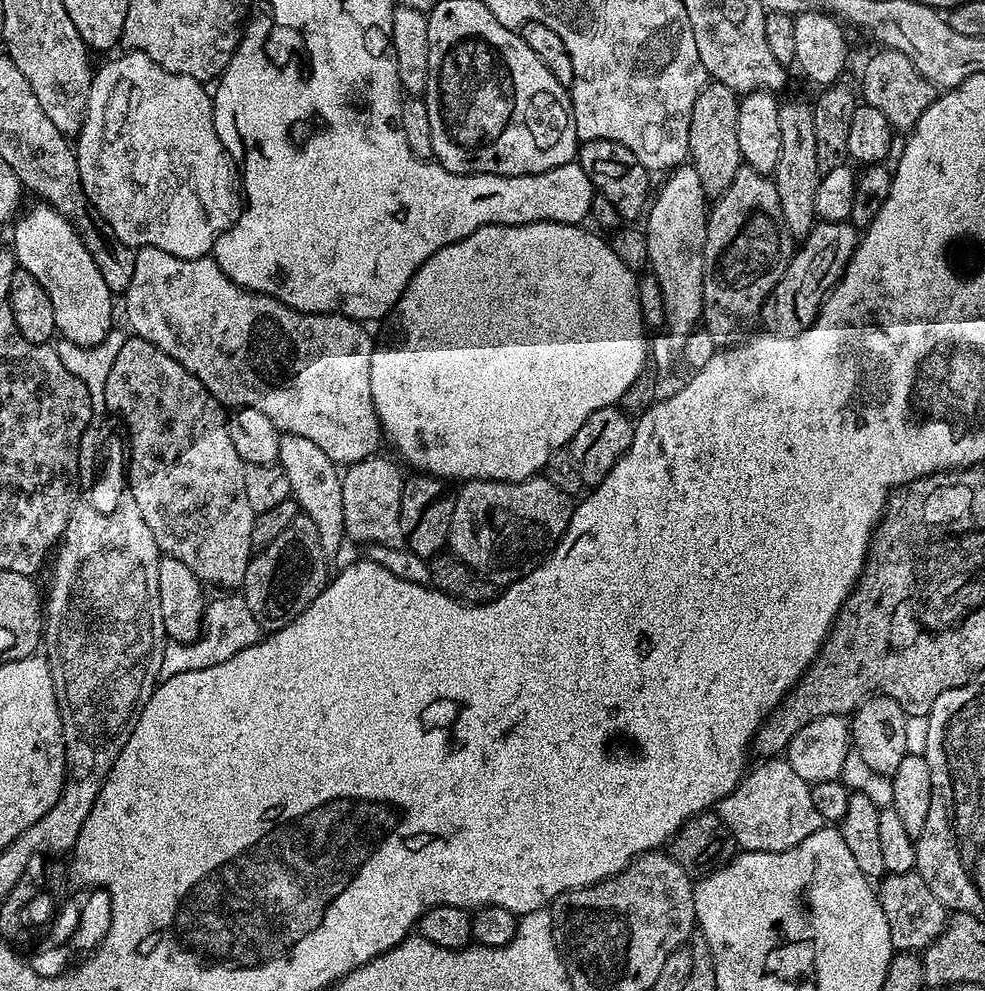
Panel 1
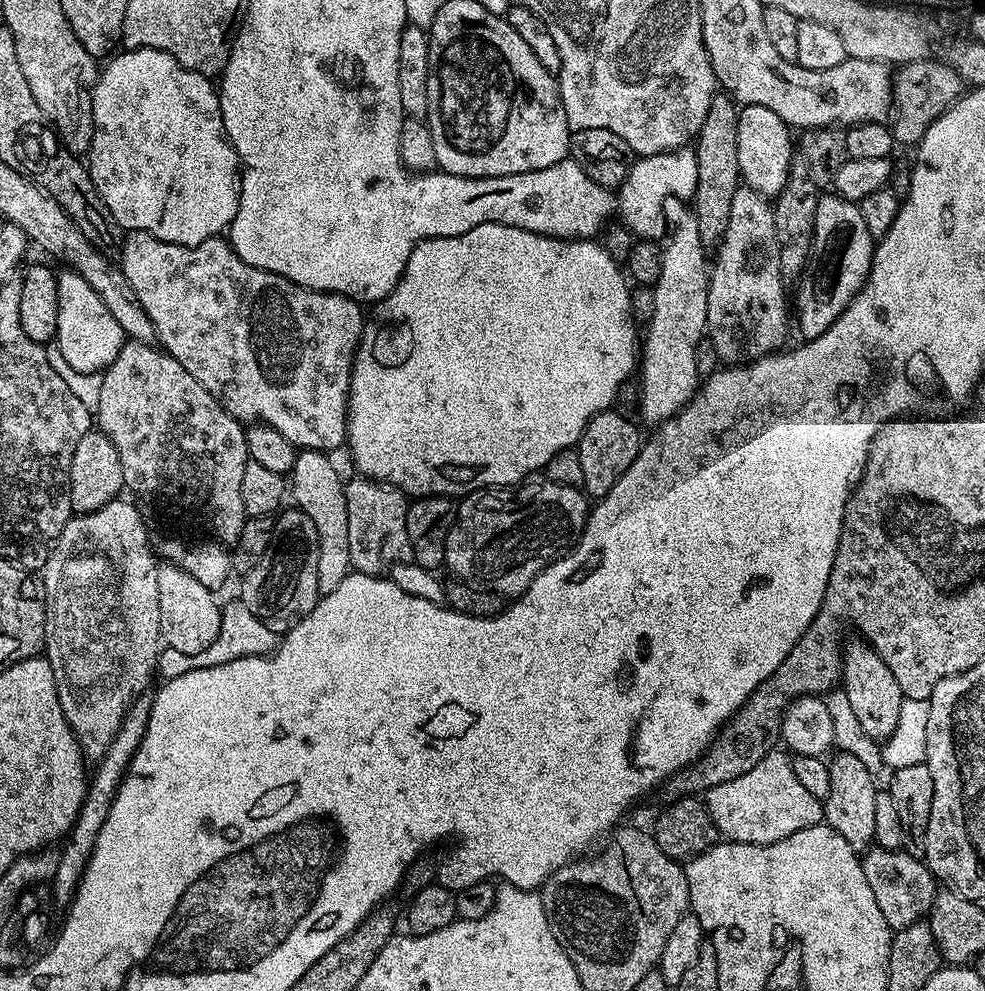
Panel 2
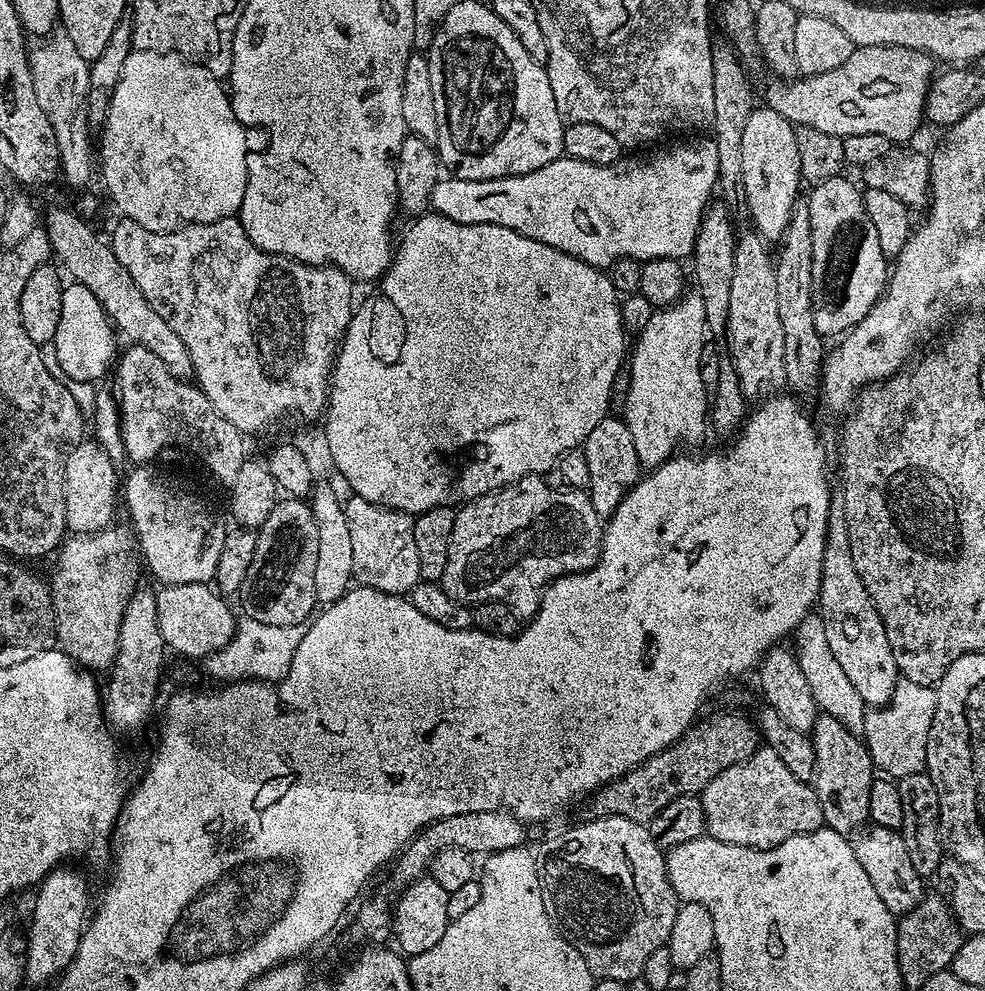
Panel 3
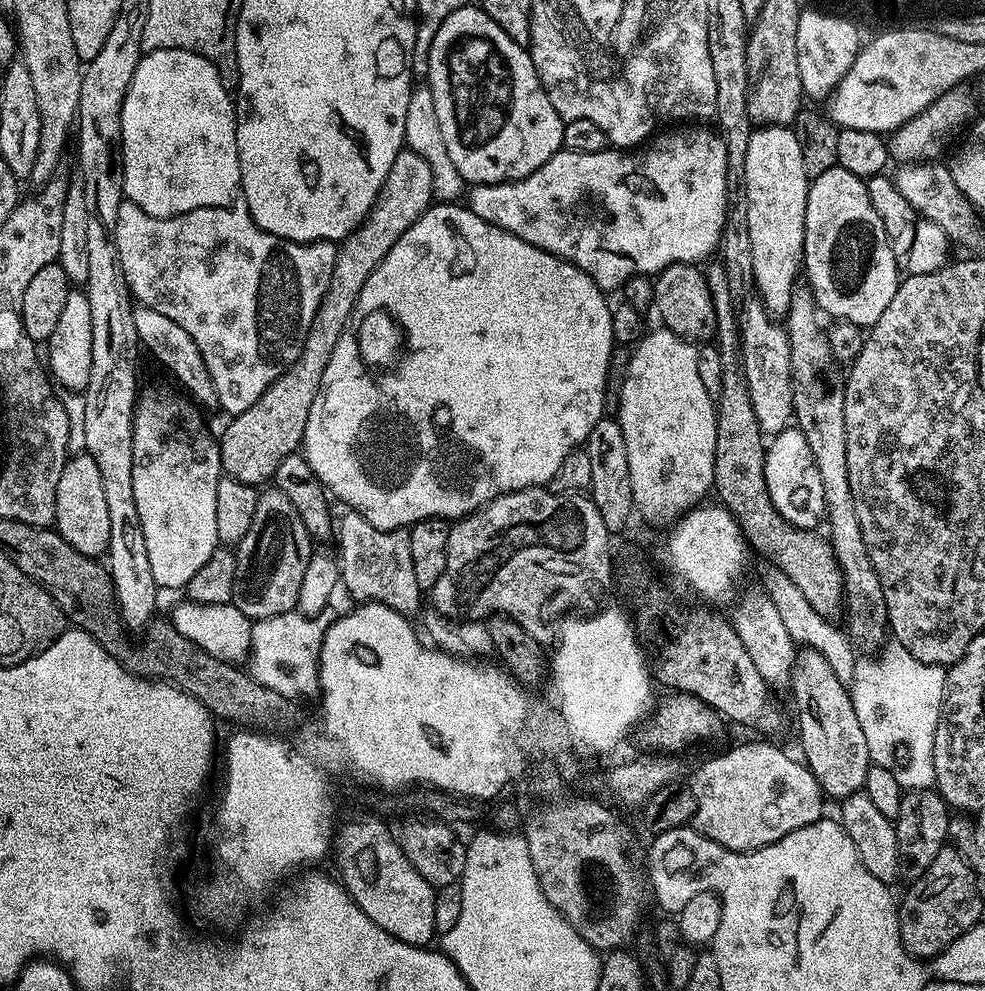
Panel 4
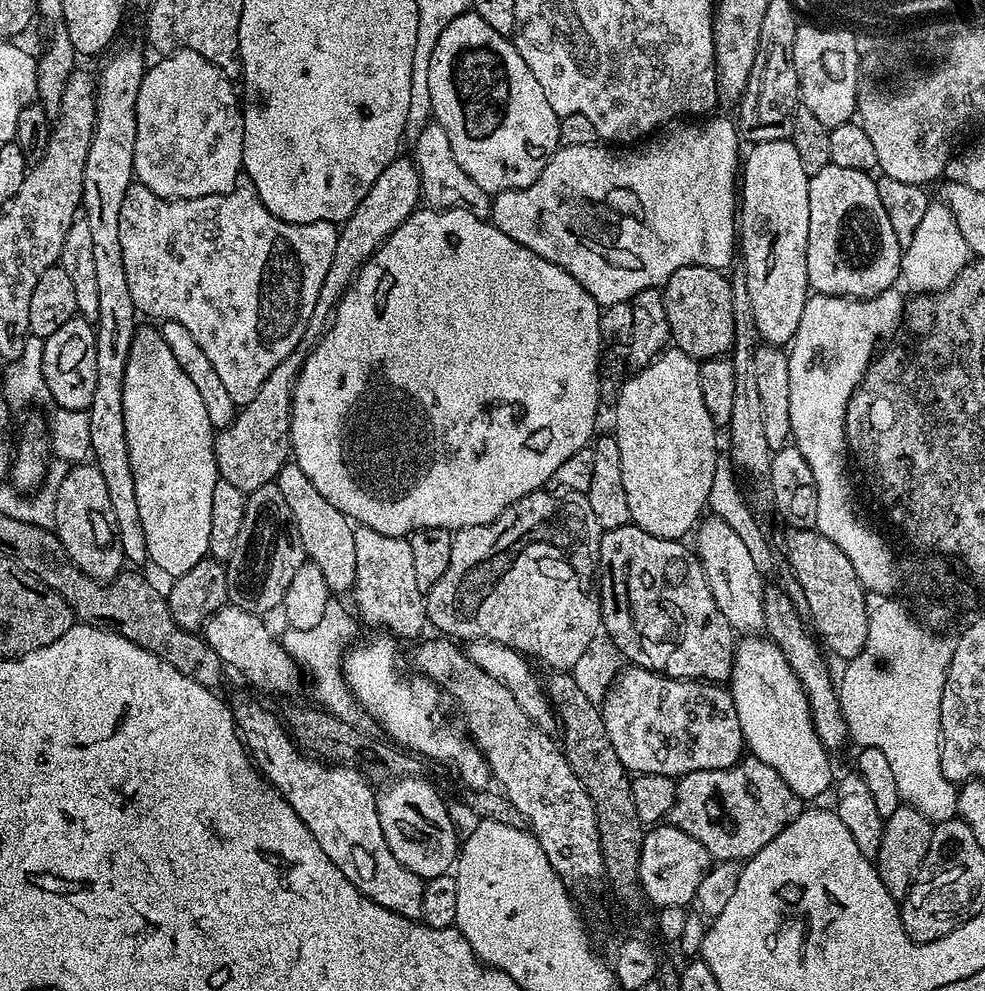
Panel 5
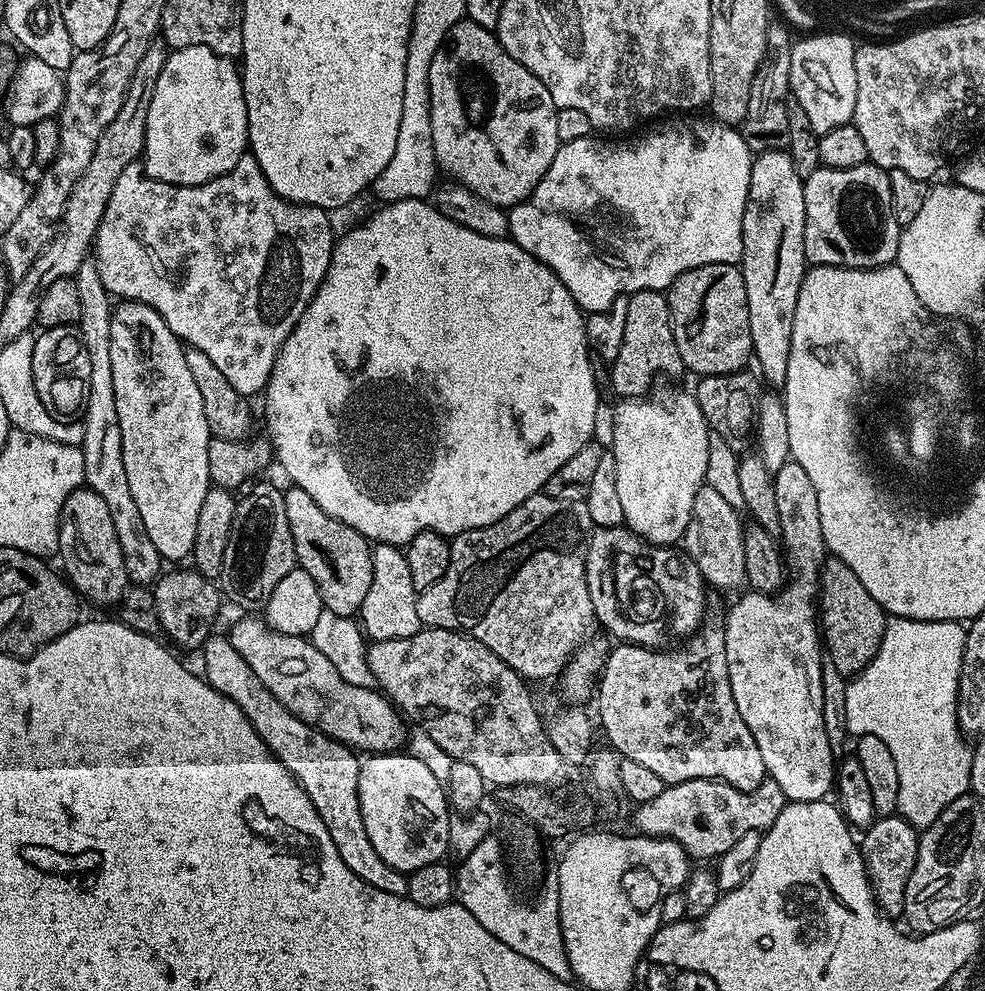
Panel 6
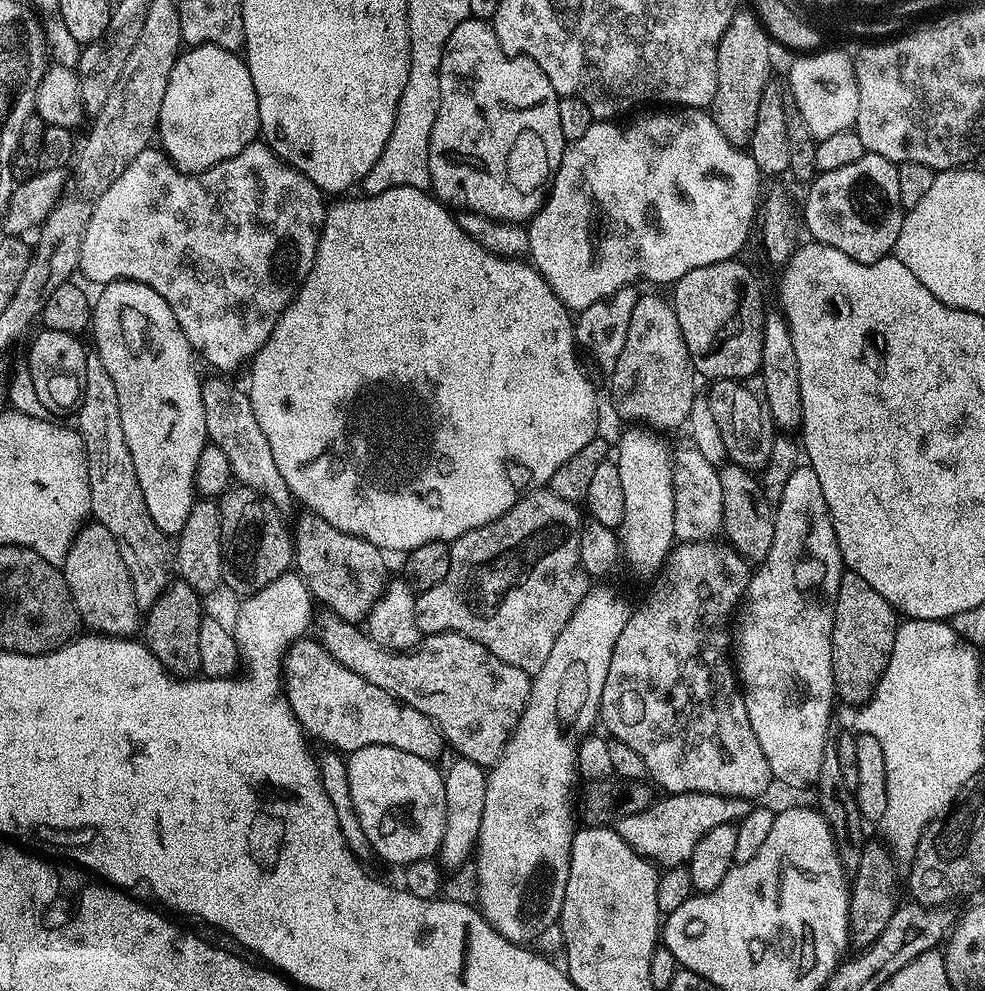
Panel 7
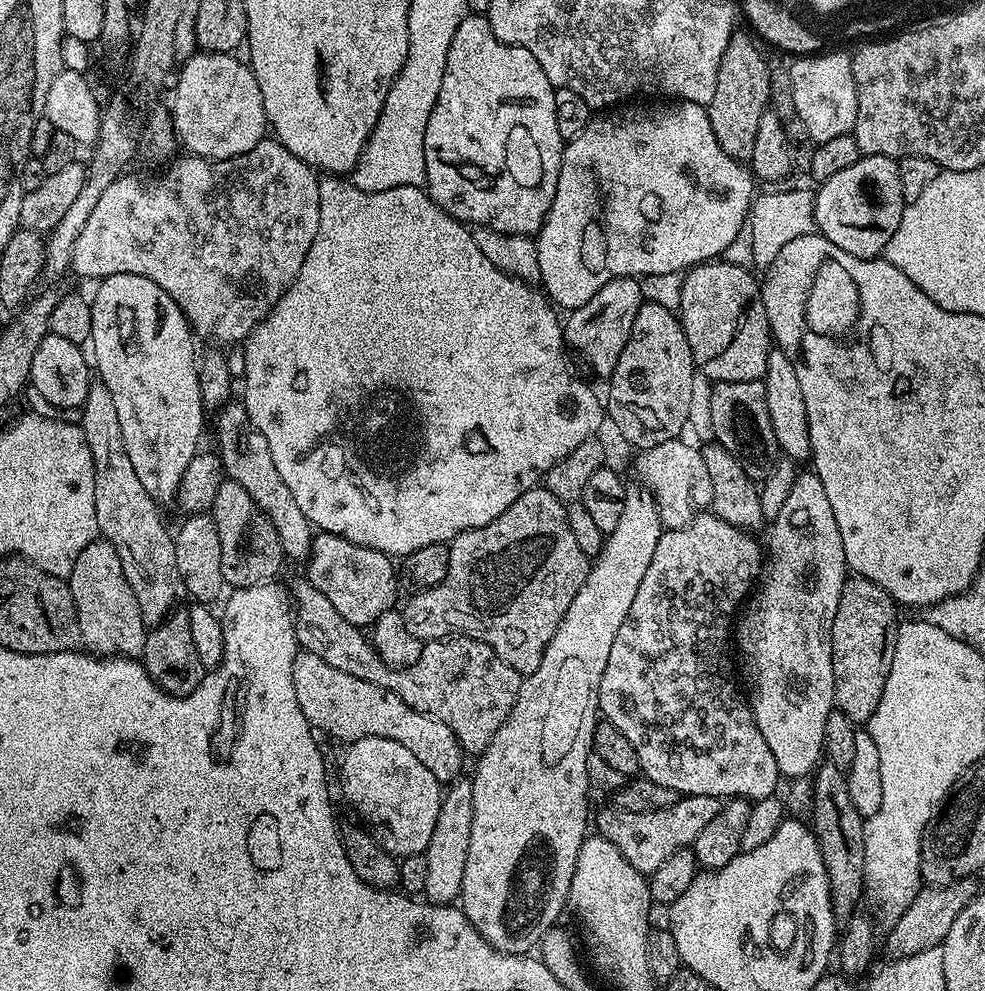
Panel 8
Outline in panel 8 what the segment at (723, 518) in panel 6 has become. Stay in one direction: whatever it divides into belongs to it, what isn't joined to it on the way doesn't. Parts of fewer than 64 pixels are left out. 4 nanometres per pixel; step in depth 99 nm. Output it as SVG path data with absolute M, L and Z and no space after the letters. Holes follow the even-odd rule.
M682 438L667 440L658 446L643 449L637 456L637 480L651 493L665 529L684 528L693 516L703 513L713 500L711 477L706 469L700 448L690 445Z

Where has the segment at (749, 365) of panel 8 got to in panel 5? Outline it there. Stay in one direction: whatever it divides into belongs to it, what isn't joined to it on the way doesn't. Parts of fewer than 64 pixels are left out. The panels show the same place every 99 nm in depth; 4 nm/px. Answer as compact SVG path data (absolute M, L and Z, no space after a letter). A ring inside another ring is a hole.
M682 266L662 285L666 322L670 322L671 343L693 360L728 356L734 342L734 298L732 282L719 268Z

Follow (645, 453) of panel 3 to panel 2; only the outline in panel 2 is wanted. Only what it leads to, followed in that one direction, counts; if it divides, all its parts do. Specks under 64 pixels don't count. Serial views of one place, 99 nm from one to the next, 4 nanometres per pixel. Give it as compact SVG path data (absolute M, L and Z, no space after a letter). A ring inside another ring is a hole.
M671 196L664 200L664 222L668 229L666 232L667 239L663 241L662 251L660 254L660 273L656 279L655 284L651 285L652 293L654 294L654 314L646 321L646 328L648 333L643 333L642 336L642 355L638 360L638 376L640 372L640 416L645 420L649 426L655 426L669 420L671 416L676 416L683 410L688 403L692 401L693 396L698 391L698 377L696 374L696 347L700 340L705 339L706 329L708 323L706 322L706 302L708 301L708 273L710 271L710 260L704 252L706 252L706 245L702 242L702 238L698 238L698 222L696 221L696 214L685 201L680 200L677 196Z

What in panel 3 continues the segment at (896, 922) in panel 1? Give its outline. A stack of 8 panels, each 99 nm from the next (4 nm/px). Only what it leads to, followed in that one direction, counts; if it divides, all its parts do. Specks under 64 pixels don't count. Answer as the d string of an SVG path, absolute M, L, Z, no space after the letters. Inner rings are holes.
M868 822L864 827L851 833L850 839L854 858L858 858L858 863L861 864L862 870L866 870L870 883L878 893L878 898L882 898L886 910L890 910L893 916L897 918L903 916L924 898L925 877L920 876L918 870L914 870L910 854L906 854L906 842L897 829Z

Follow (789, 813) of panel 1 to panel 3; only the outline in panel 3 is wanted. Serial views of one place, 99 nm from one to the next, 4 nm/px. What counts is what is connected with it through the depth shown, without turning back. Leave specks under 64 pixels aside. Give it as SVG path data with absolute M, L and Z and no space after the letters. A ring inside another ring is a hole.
M767 746L757 748L753 756L734 766L726 766L718 778L710 778L699 797L707 835L734 846L773 848L786 842L786 838L825 827L815 787L809 781L794 778L790 766Z

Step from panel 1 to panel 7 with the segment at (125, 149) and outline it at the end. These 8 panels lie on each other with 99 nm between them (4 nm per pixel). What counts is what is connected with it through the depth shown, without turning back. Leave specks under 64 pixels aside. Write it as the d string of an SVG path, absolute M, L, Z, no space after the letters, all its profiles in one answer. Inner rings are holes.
M198 44L181 51L166 82L158 129L159 147L173 167L185 174L205 172L215 164L234 158L259 136L258 98L254 94L254 82L250 82L247 63L237 53L213 44Z

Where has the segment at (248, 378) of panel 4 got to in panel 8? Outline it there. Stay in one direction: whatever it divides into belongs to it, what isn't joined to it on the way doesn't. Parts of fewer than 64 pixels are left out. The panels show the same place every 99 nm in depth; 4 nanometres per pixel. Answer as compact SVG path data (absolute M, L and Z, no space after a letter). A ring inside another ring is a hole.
M265 138L254 146L254 150L246 150L246 154L232 156L228 160L202 160L198 156L185 155L185 160L177 159L167 165L168 172L160 176L153 184L148 184L143 188L140 180L136 176L121 174L117 176L106 190L102 190L102 198L94 205L94 210L90 210L90 216L86 218L86 224L82 226L82 232L78 234L78 242L74 242L74 254L72 255L73 273L80 276L96 276L103 278L114 274L138 274L148 276L182 310L182 314L188 319L193 333L197 337L205 336L208 340L213 340L213 345L236 344L248 339L253 330L268 317L268 312L279 302L282 294L296 280L298 270L302 270L302 262L310 254L310 246L314 242L314 234L318 234L318 222L320 221L320 180L317 173L308 164L303 164L286 146L282 146L275 138Z

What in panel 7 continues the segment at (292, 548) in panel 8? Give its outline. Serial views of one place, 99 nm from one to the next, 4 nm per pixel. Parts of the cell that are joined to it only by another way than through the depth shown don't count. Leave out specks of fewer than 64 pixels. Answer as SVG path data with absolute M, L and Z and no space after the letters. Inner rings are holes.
M212 374L212 377L205 379L200 385L202 390L202 410L206 414L206 430L208 439L211 443L226 454L226 462L230 462L232 479L237 485L245 488L255 488L270 502L274 502L277 508L288 510L294 504L292 492L286 486L286 478L278 471L278 466L274 462L274 453L270 451L270 442L266 442L266 434L262 434L262 426L258 426L258 418L254 418L254 406L250 406L250 398L243 387L239 388L236 384L231 384L231 379L225 378L220 374Z

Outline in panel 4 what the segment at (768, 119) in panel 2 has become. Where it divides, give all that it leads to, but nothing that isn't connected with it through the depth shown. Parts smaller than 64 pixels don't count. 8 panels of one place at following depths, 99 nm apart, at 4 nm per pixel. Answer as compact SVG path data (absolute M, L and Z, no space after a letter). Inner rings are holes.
M760 126L755 129L750 138L750 146L746 146L746 219L750 221L750 250L754 257L754 292L758 297L768 315L773 318L787 317L790 310L790 298L798 286L798 280L804 263L804 227L806 226L806 198L808 197L808 186L810 177L806 174L806 166L802 166L802 146L798 142L795 131L788 126Z

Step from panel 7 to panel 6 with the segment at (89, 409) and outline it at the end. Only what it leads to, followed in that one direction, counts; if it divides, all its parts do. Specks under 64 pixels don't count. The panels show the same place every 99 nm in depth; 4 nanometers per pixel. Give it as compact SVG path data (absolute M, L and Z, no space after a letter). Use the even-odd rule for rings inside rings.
M85 262L78 266L74 279L82 305L78 335L90 358L90 394L82 409L85 430L82 443L84 484L101 496L110 510L110 518L114 518L114 531L118 534L118 546L122 546L122 558L126 558L129 581L136 586L148 586L161 575L162 561L158 550L154 550L154 542L150 542L150 534L146 534L146 526L142 526L142 514L134 503L130 481L126 478L124 430L120 423L120 406L114 394L114 366L110 358L110 322L114 300L109 296L106 286L102 286L95 263Z

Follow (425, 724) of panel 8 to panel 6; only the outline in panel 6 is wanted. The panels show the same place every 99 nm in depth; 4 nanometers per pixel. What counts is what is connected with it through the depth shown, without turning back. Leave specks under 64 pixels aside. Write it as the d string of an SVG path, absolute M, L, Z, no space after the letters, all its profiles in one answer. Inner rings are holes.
M248 614L245 620L240 620L232 629L226 632L230 646L242 654L246 666L258 674L258 682L282 702L290 714L297 716L302 722L306 722L311 728L319 728L321 732L334 738L340 744L347 744L349 748L360 754L383 754L385 752L400 752L403 749L404 739L408 736L408 728L405 717L399 708L392 703L389 697L375 687L363 688L354 686L334 670L334 662L322 654L322 650L315 648L311 639L304 636L287 636L281 632L273 632L271 627L263 619L255 620L255 615Z

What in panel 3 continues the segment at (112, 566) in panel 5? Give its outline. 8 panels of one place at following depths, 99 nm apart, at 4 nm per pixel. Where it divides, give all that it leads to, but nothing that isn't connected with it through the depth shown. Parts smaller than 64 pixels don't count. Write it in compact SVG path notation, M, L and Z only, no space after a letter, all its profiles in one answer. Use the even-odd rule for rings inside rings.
M83 440L67 456L63 475L65 491L66 522L73 533L100 532L113 523L112 511L118 506L117 465L100 444L94 440Z

